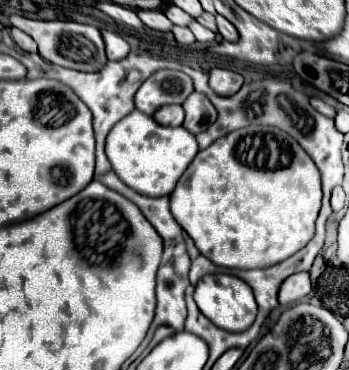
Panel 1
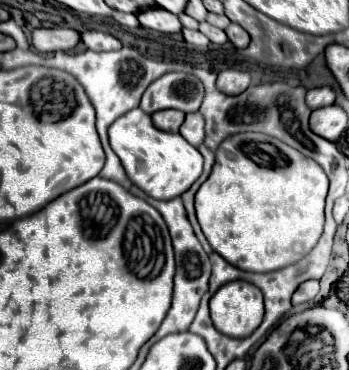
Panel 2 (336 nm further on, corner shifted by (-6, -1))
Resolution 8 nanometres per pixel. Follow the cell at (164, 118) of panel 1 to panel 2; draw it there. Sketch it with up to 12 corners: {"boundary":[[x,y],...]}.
{"boundary":[[180,110],[152,114],[154,126],[178,132],[186,114]]}

